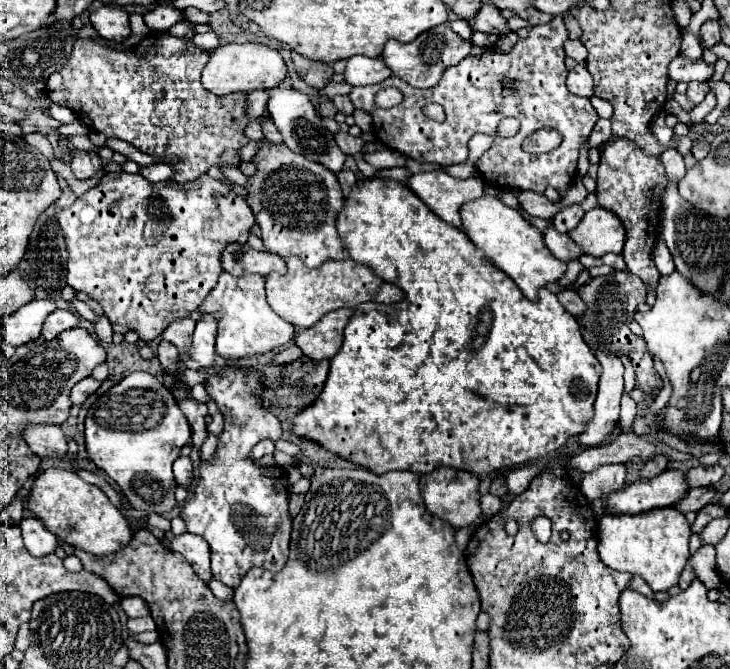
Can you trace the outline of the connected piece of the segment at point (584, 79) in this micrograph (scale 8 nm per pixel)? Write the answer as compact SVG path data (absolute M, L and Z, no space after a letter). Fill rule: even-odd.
M576 64L568 72L566 84L568 84L568 90L576 96L582 96L582 98L592 98L594 96L594 80L592 80L592 76L586 70L584 64Z

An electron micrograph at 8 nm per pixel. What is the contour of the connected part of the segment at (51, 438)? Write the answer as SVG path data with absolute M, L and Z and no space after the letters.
M52 424L28 426L24 430L22 438L30 446L30 450L42 458L46 458L46 456L64 458L68 452L68 442L66 442L60 426L52 426Z

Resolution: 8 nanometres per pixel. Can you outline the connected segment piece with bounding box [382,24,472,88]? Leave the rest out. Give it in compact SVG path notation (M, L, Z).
M440 24L434 26L432 30L422 32L414 42L408 44L402 44L398 40L388 40L382 58L388 64L388 68L394 72L394 76L406 80L416 88L432 88L434 84L438 84L446 68L456 66L460 60L464 60L470 54L470 48L472 46L466 40L462 40L456 32L452 32L448 24Z

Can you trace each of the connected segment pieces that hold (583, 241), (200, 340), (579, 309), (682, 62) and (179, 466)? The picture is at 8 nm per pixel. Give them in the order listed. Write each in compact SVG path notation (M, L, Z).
M598 206L584 214L582 222L570 232L570 238L590 256L604 256L608 252L620 254L626 230L614 212Z
M202 314L196 320L196 330L192 336L190 358L196 360L202 368L210 368L214 364L214 344L216 344L218 318L212 314Z
M572 290L560 292L560 294L558 294L558 300L560 300L562 306L566 308L566 312L572 314L574 318L580 318L580 316L584 314L584 310L586 310L586 304L582 302L582 298L580 298L576 292L572 292Z
M678 56L672 64L670 64L670 78L680 82L692 82L692 80L710 80L714 76L714 66L704 62L704 58L700 60L690 60L684 56Z
M180 456L180 458L174 462L174 478L176 478L176 484L190 488L192 476L194 476L192 460L186 458L186 456Z

